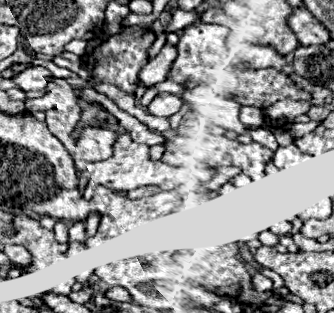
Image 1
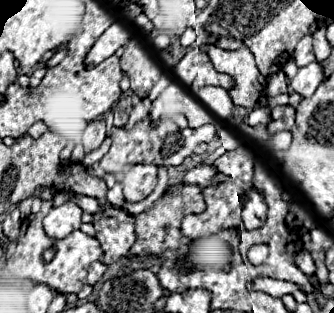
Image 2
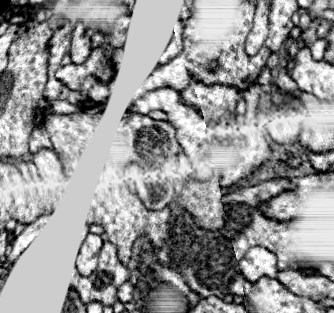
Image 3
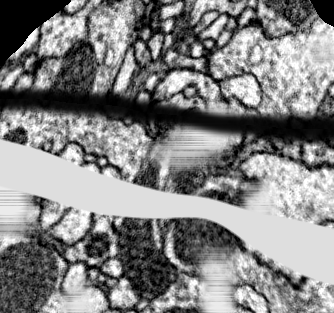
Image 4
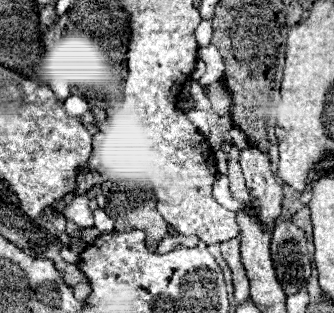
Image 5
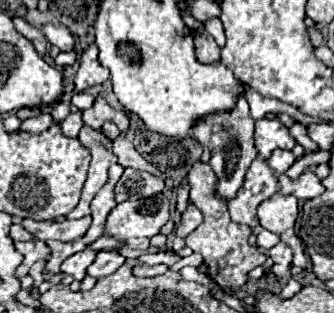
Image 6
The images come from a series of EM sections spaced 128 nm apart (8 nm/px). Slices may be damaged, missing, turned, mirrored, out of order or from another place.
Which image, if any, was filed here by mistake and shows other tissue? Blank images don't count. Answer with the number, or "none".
5

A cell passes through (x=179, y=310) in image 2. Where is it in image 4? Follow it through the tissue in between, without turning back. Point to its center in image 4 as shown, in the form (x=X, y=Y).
(x=245, y=295)

